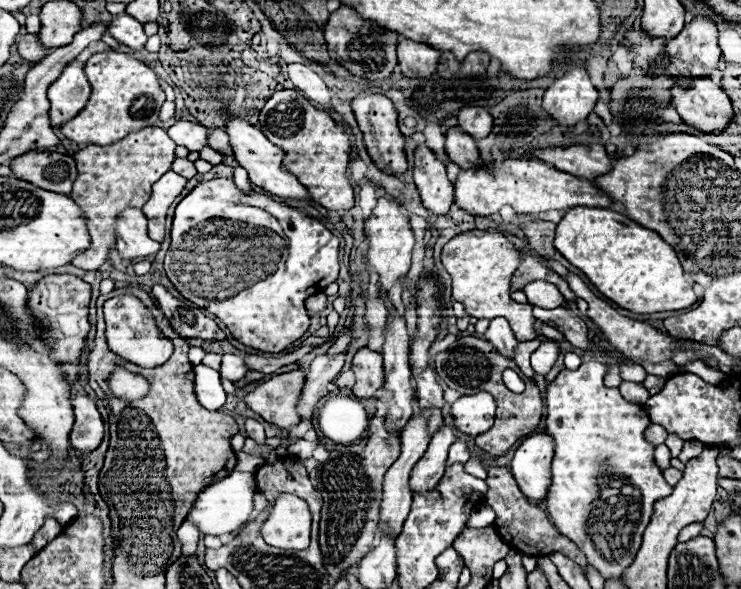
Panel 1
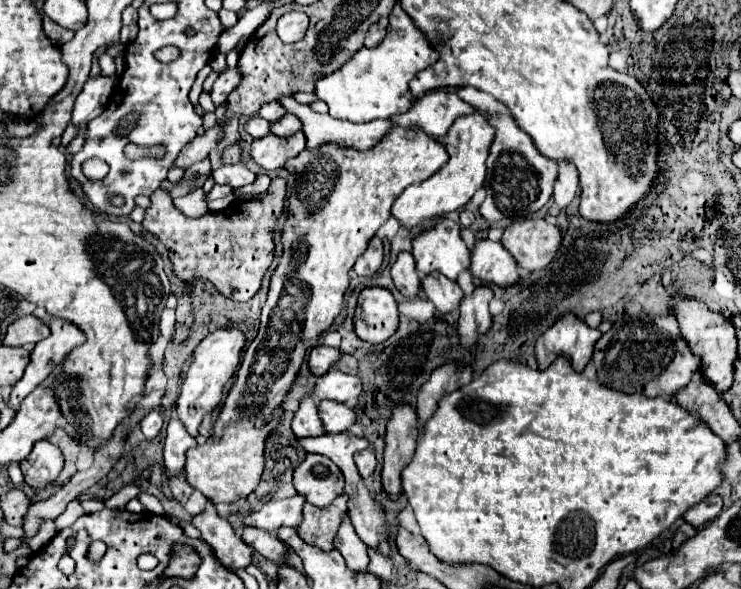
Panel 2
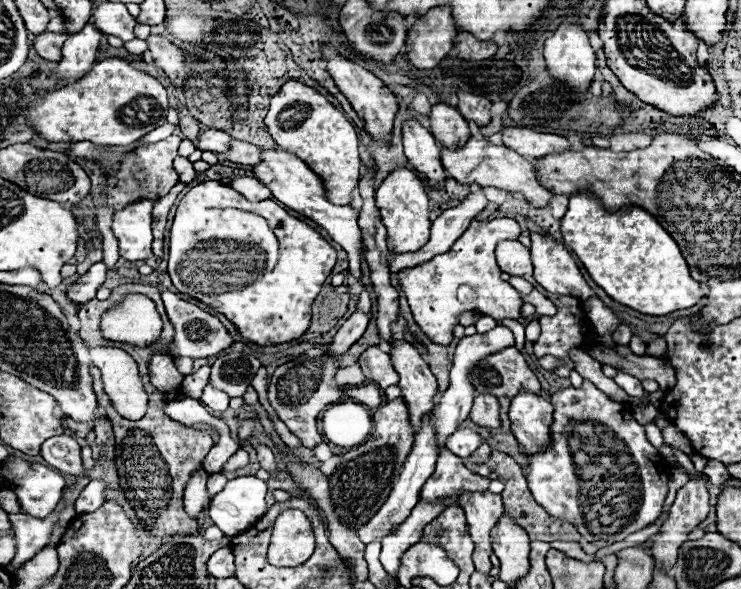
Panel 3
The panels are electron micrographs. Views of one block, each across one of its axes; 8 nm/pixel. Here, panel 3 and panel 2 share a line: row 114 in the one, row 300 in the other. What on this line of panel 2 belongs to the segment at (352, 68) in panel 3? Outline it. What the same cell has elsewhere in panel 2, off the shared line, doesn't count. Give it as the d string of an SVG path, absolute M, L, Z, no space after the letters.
M364 288L358 298L354 328L358 338L370 344L386 342L398 328L394 296L386 288Z

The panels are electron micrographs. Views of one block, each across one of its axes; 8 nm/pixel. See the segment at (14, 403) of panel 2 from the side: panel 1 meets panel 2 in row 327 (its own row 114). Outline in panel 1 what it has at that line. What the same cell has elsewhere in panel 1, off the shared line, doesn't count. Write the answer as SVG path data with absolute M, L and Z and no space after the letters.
M72 60L56 82L48 88L50 100L50 122L52 126L60 126L74 118L90 98L90 84L84 74L84 64Z

